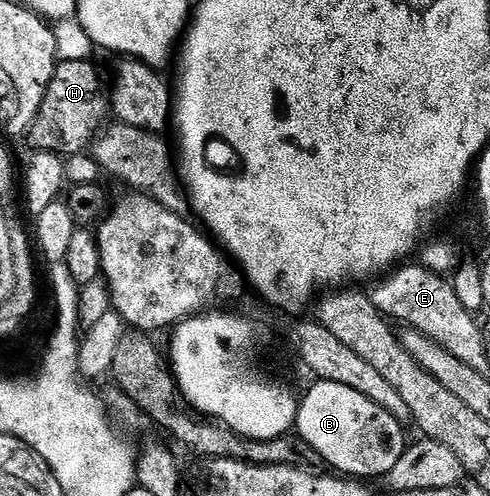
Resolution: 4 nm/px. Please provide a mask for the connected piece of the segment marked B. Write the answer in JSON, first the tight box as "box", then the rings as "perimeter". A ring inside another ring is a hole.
{"box":[298,381,409,480],"perimeter":[[[316,381],[314,385],[299,402],[298,436],[316,449],[324,463],[340,475],[355,480],[386,476],[409,445],[409,439],[403,435],[404,423],[369,400],[369,396],[345,388],[345,384]]]}

